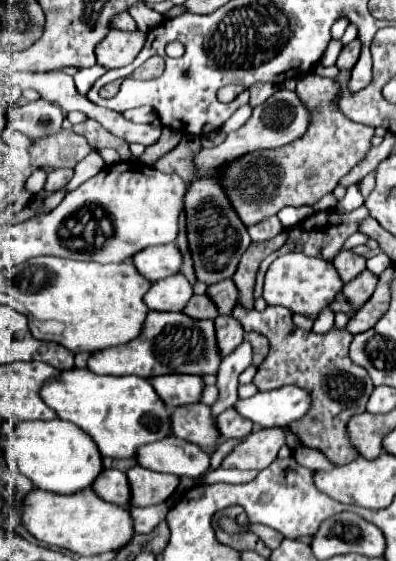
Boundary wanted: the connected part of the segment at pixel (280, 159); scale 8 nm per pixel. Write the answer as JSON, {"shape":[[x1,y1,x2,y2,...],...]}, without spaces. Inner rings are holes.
{"shape":[[312,72,300,76,296,92,312,114,308,132,288,146,256,150,218,168,218,180,228,194,232,208,236,208,238,218,244,220,244,226,252,226,270,214,278,214,284,206,314,206,322,196,330,194,340,178,362,162,372,148,370,140,374,136,374,128,356,122,348,122,350,126,344,126,346,118,342,118,338,102,322,100,308,104,308,90,340,90,340,84]]}

